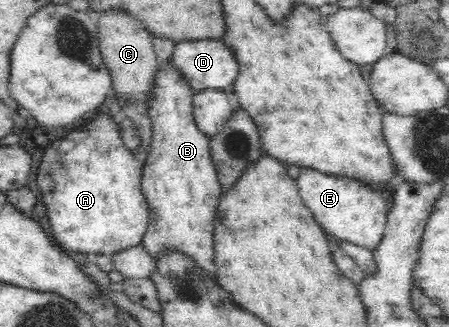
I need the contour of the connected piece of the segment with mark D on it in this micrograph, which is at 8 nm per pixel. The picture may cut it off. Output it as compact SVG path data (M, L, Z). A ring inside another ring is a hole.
M222 38L191 40L175 43L173 56L179 70L187 77L194 92L204 89L222 89L232 86L239 74L239 64L230 46Z

